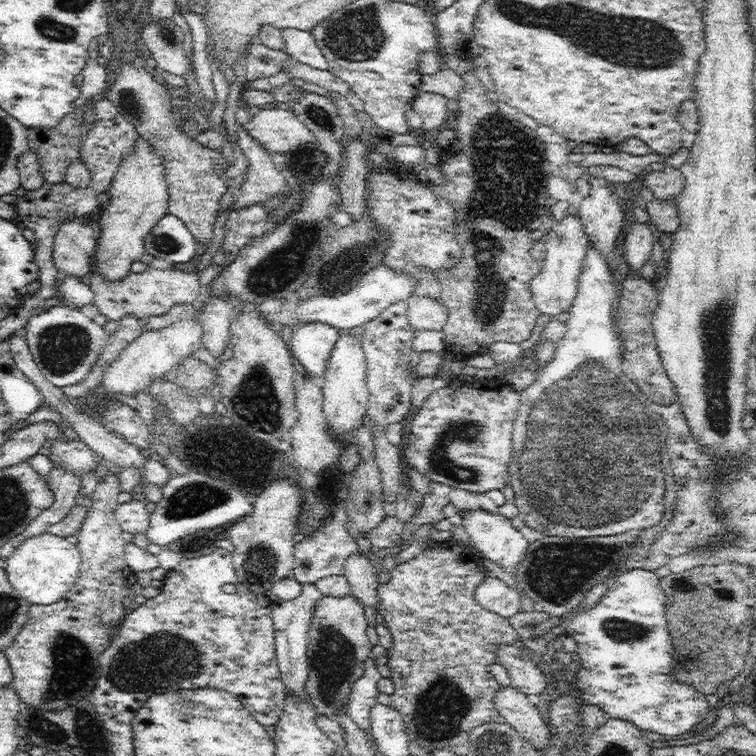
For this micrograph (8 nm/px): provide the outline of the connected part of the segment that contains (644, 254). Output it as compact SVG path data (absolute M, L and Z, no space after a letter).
M636 220L630 226L624 242L624 259L636 273L644 264L653 262L652 252L658 245L657 237L657 233L648 224Z

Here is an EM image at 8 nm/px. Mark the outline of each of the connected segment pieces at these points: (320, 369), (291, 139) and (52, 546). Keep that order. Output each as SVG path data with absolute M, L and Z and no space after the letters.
M300 323L294 328L291 353L306 368L309 376L323 376L339 332L339 329L320 323Z
M277 107L252 113L247 127L260 146L283 155L314 141L311 130L294 112Z
M46 532L25 538L7 558L8 580L20 596L31 604L53 605L74 586L80 574L80 551L76 545L56 534Z

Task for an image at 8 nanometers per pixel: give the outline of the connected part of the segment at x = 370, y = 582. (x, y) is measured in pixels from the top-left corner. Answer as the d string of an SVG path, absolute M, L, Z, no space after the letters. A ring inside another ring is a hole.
M362 553L348 556L344 562L343 575L348 579L351 594L354 595L363 606L373 606L380 602L380 595L376 590L377 569L375 561L362 555Z

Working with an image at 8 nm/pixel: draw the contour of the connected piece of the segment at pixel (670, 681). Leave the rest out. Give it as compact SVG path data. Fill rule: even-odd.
M633 568L632 570L616 574L616 578L609 583L607 592L599 599L593 609L578 613L574 619L569 620L565 634L572 638L571 640L573 640L573 644L576 644L574 650L580 657L578 670L575 670L577 676L577 687L572 687L573 691L576 692L575 694L580 693L580 697L584 704L587 706L598 706L603 712L608 714L609 718L626 720L627 722L632 722L640 729L669 737L687 733L693 726L706 719L706 714L709 714L712 708L708 706L705 695L696 691L693 686L682 684L672 678L671 670L672 663L674 662L674 645L672 637L667 629L667 618L665 617L665 604L667 598L662 590L660 579L651 570Z

